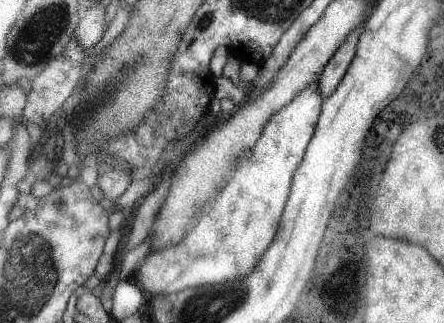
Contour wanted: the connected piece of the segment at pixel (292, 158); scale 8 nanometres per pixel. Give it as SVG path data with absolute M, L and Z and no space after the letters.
M313 81L268 121L260 140L244 155L228 184L194 221L184 240L143 255L130 279L141 293L148 299L159 295L168 298L185 287L219 286L253 272L279 231L291 175L295 175L312 140L322 104L319 83Z

